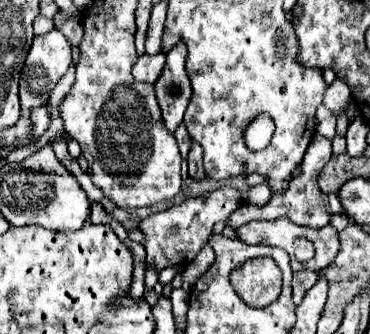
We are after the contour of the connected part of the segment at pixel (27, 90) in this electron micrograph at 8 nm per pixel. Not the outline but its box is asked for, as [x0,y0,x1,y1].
[19,30,71,114]

